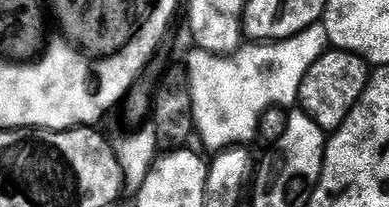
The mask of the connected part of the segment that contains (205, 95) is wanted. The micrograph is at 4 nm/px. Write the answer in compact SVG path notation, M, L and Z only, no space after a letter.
M321 24L304 28L287 39L242 45L228 56L190 49L183 73L193 101L196 137L201 137L202 144L212 152L252 143L260 117L268 109L298 105L304 76L329 49L329 37Z

